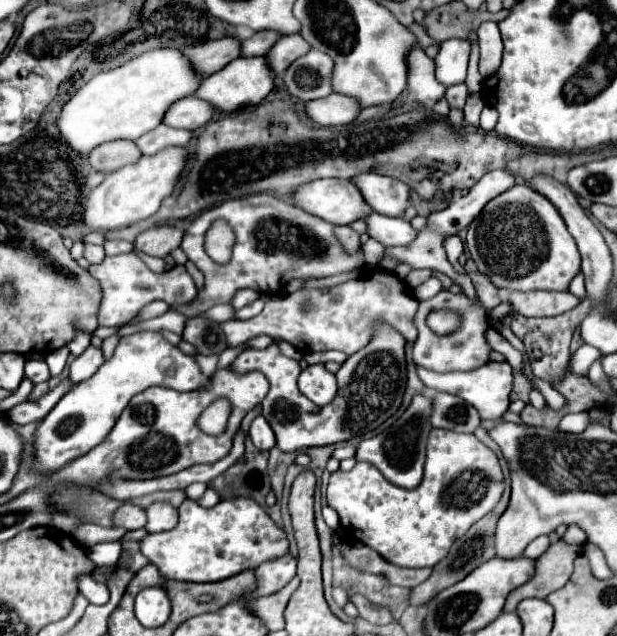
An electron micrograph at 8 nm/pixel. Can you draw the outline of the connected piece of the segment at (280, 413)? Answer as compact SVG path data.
M377 324L371 344L367 344L363 350L355 352L343 362L341 370L337 372L339 392L335 400L326 406L316 406L299 392L297 378L302 371L301 366L297 360L283 356L277 344L271 344L265 350L249 348L241 352L231 366L235 368L235 372L241 374L251 370L259 370L265 374L271 390L263 400L263 416L277 436L277 448L283 452L295 452L311 446L329 446L355 436L363 436L379 428L389 416L393 416L401 406L407 384L403 348L405 340L399 332L387 328L385 324Z

